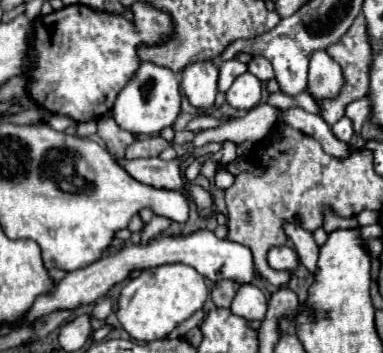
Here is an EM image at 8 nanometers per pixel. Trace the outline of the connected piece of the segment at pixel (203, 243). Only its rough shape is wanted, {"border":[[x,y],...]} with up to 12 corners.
{"border":[[210,230],[162,236],[68,272],[26,320],[106,296],[130,270],[188,264],[248,284],[250,248]]}

